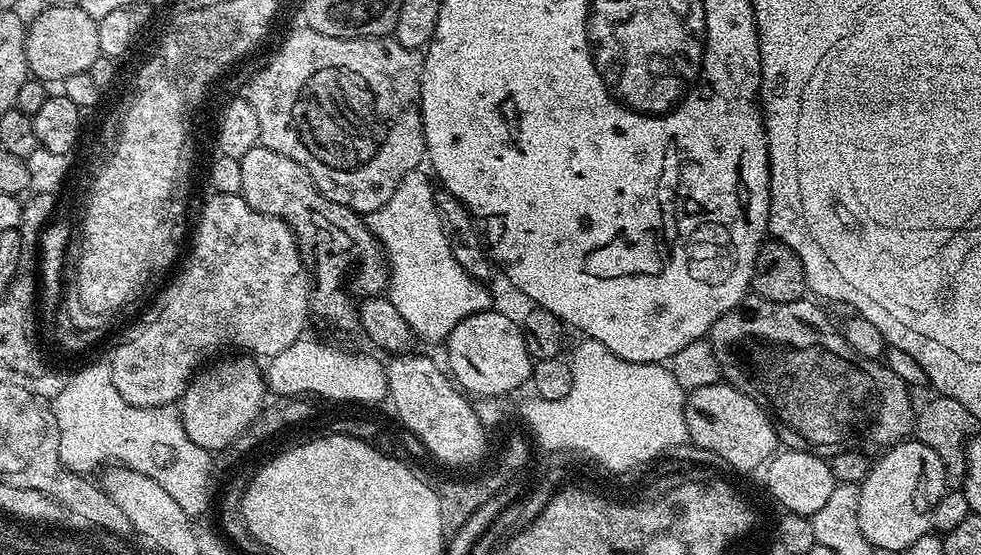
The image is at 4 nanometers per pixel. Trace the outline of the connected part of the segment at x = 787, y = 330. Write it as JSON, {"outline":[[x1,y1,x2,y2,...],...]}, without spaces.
{"outline":[[748,298,740,307,732,308,718,322,714,322,710,339,718,362,724,360,721,372,728,368,724,380,750,398,759,400,777,421,788,420,796,432,804,432,802,442,805,449,818,456,831,458,839,452,850,452,861,447,860,443,872,428,872,440,887,450,913,435,916,426,917,405,912,405,910,386,888,368,887,363,868,360,851,348,843,335,828,321,828,316,819,308,819,303,805,298,798,302,766,302,759,298]]}

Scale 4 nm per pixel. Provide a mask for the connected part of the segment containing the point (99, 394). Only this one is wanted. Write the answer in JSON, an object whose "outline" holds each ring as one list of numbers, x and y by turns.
{"outline":[[107,363,78,369,50,400,50,407,58,422,60,460,71,472,88,474,92,464,112,460,108,462,132,468,167,485,183,511,202,513,201,508,207,503,208,452,190,442,190,434,186,434,175,407,130,406,118,394]]}

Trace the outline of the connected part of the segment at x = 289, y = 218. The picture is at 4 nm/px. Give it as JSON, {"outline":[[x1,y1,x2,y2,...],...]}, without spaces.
{"outline":[[257,146,241,158,240,165,240,195,244,201,262,214,284,220,296,235,301,257,314,273,314,287,310,292,311,311,340,328,355,329,358,301,381,295,390,284,390,269,384,249,368,229,365,217,346,206,330,202,330,198,320,193,306,169,298,166,294,158,286,158,286,154]]}

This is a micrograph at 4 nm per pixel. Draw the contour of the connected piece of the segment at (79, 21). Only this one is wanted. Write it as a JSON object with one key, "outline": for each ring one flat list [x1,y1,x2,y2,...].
{"outline":[[54,5,52,8,38,13,28,28,26,38,29,73,37,80,63,82,66,78,70,78,70,74,82,74,89,71,94,64,94,60,101,56,98,44,99,26,97,21,83,7,77,5]]}

